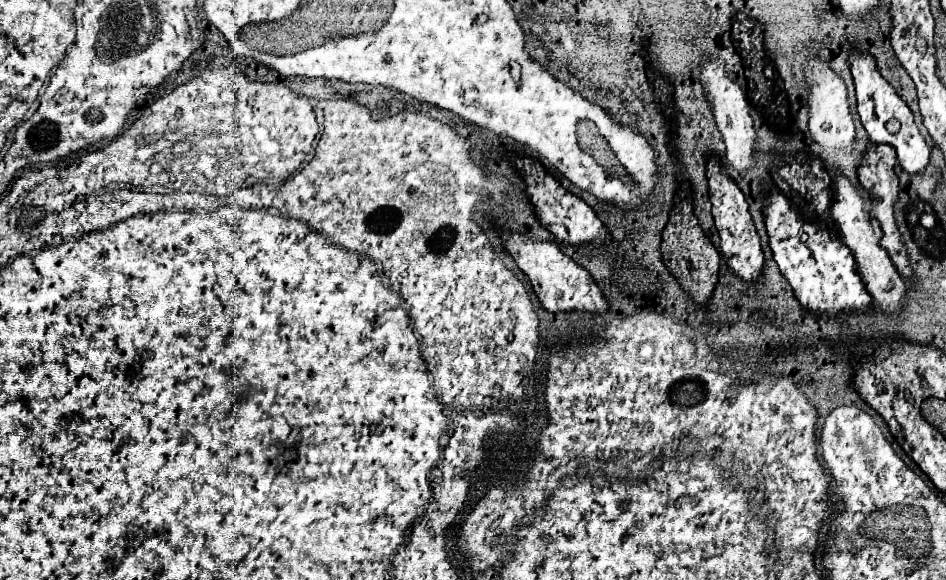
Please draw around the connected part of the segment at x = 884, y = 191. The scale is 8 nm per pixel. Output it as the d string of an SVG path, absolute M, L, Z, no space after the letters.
M890 144L870 146L862 166L858 168L858 178L860 178L862 188L868 192L870 200L872 200L870 214L880 222L880 226L884 230L882 246L888 250L890 256L906 256L908 252L906 252L906 246L902 242L902 234L898 232L898 226L896 226L896 220L894 220L894 204L898 202L898 192L900 192L898 176L894 174L894 164L896 164L896 154L894 154L894 148Z

